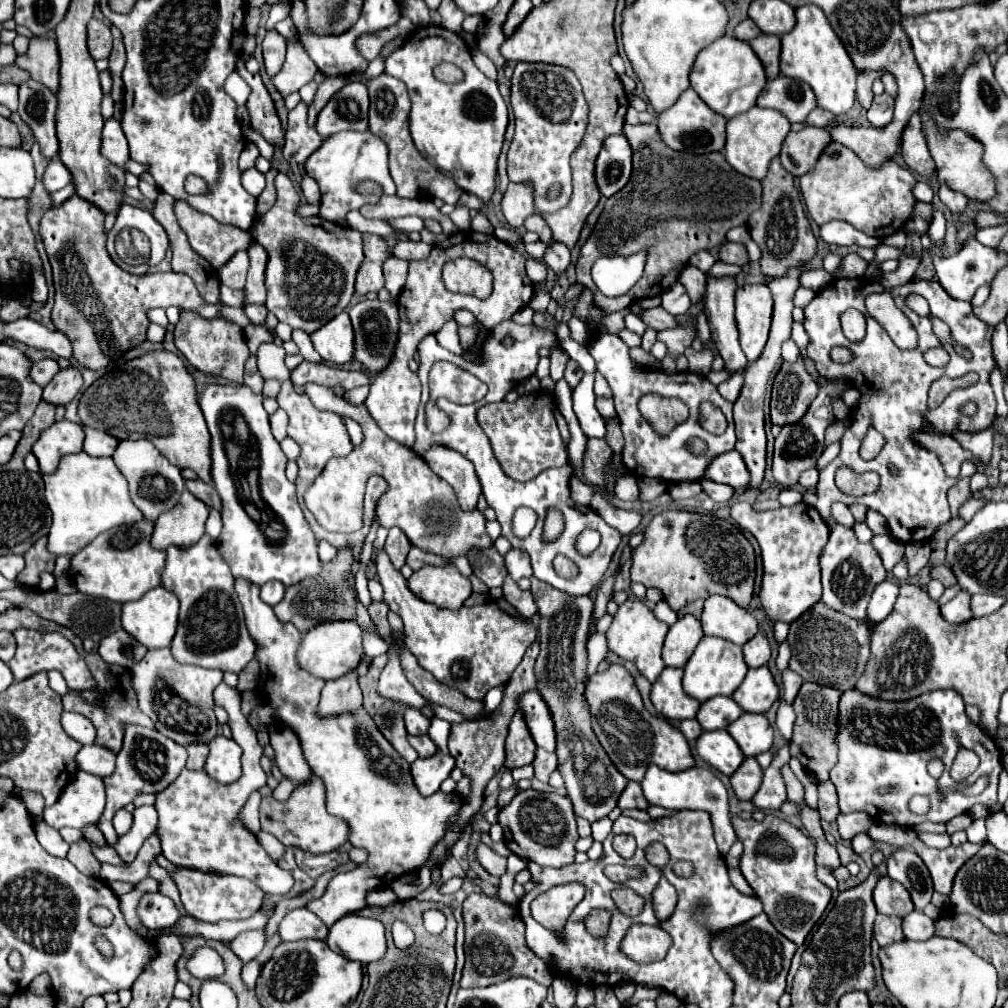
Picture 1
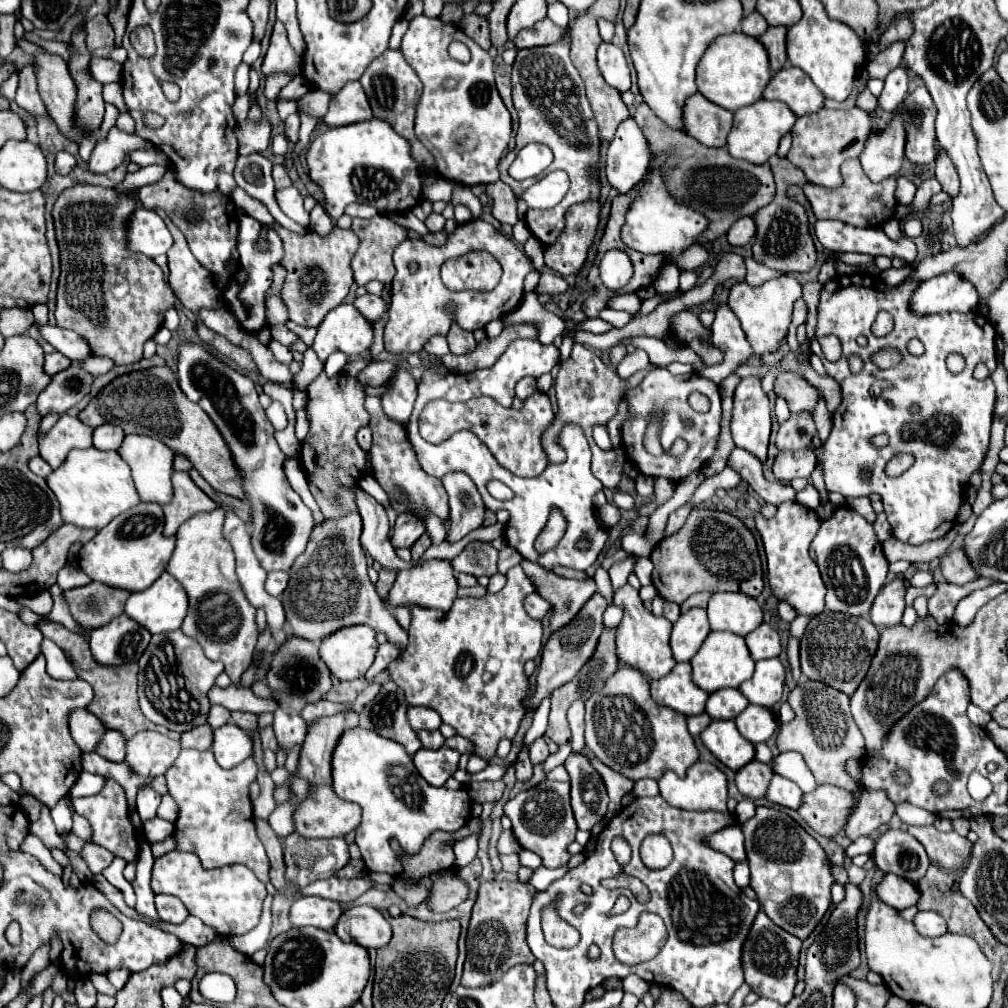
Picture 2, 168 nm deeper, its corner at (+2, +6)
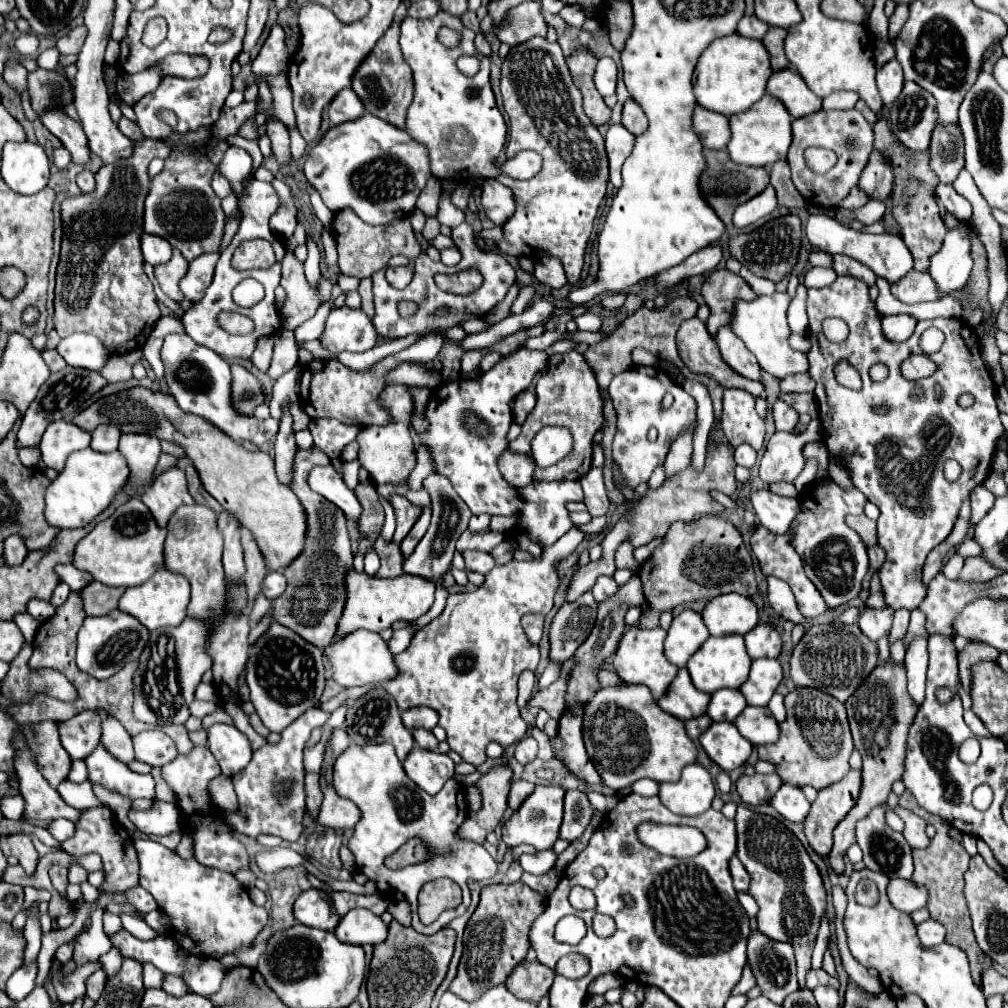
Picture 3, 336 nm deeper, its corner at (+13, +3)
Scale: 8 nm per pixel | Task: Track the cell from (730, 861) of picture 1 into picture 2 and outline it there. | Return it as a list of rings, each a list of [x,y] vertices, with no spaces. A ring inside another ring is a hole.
[[[743,861],[735,863],[733,875],[735,875],[735,883],[737,883],[739,887],[747,887],[747,885],[749,885],[749,865],[747,865],[747,863],[743,863]]]

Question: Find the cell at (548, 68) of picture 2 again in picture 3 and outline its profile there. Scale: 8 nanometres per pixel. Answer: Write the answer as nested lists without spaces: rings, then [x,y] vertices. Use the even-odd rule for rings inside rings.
[[[536,36],[512,46],[502,62],[500,90],[510,118],[506,158],[510,160],[522,150],[534,150],[542,156],[542,170],[534,180],[500,180],[500,184],[514,192],[516,212],[502,226],[502,238],[496,246],[502,254],[514,258],[528,256],[536,260],[554,256],[562,262],[568,284],[576,284],[584,266],[592,224],[608,184],[604,136],[582,108],[582,92],[572,82],[558,42]]]

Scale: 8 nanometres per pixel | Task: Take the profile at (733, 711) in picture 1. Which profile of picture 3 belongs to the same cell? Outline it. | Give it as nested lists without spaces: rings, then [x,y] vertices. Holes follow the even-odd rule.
[[[724,688],[720,692],[712,694],[712,700],[708,704],[708,716],[714,722],[734,722],[742,710],[746,708],[746,700],[742,696],[740,690],[732,690],[732,688]]]

